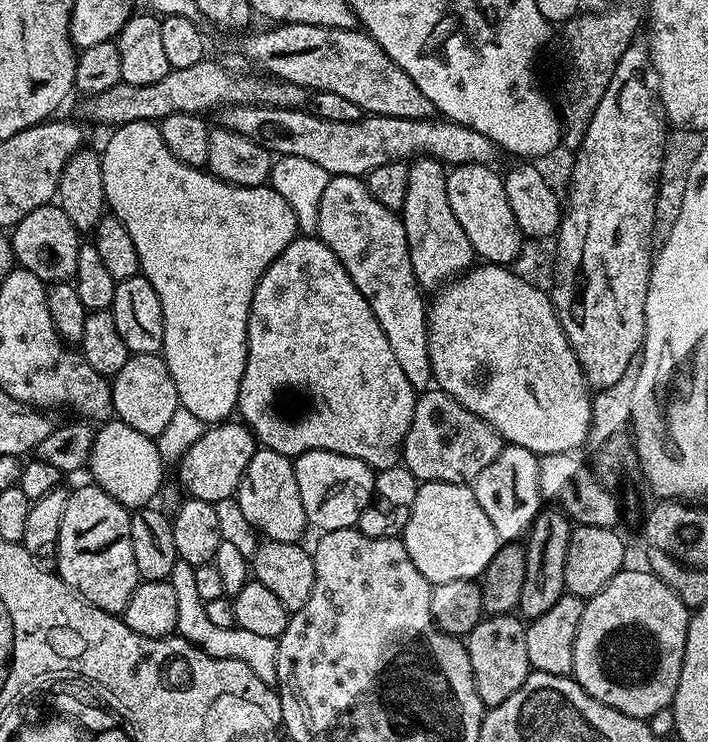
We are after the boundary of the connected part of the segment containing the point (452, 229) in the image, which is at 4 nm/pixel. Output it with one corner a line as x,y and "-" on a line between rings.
416,158
408,168
408,181
404,184
404,212
402,221
408,239
408,257
412,260
412,274
419,287
436,290
442,282
473,267
472,244
454,218
446,198
445,165
431,158

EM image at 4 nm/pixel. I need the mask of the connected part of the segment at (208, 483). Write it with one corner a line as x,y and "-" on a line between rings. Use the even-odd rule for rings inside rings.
221,422
201,431
200,437
179,458
180,484
188,491
189,497
215,502
227,500
235,493
258,444
243,423
232,423

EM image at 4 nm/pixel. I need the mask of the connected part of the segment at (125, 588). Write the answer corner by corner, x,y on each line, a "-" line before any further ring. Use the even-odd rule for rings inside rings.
97,486
73,491
60,519
54,553
55,571
85,604
101,608
103,612
123,613
138,583
132,543
128,537
129,523
129,509

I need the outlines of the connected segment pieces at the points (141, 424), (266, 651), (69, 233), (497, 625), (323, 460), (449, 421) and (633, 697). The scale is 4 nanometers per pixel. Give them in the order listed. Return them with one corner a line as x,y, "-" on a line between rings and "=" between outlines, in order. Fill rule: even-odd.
129,355
128,361
111,377
110,392
111,388
115,419
148,437
156,438
177,410
177,405
170,399
168,370
159,355
=
176,560
173,564
170,583
176,589
177,605
177,633
184,637
189,643
195,645
201,651
207,653
210,657
218,657
223,660
241,661
248,668
254,670
256,674
266,682
275,681
277,666
277,644
273,637
253,634
244,631
241,628
232,627
228,629
220,629
215,627
208,616
206,616
203,605
199,599
194,598
194,571
186,562
-
186,585
186,586
184,586
-
188,599
193,601
188,605
184,601
=
47,203
32,212
25,212
11,229
10,239
15,263
35,279
41,282
60,282
73,275
78,255
78,233
70,218
66,218
58,206
=
488,614
476,623
466,637
476,693
486,706
501,704
528,677
530,665
526,654
526,628
516,614
=
310,450
294,460
294,485
299,506
309,525
320,528
321,533
354,528
359,525
360,515
372,500
376,477
364,460
343,456
326,450
=
432,404
413,414
412,425
404,436
402,464
417,481
441,480
447,484
471,481
478,469
493,455
492,429
470,412
455,411
447,412
446,409
=
622,570
597,596
584,605
584,613
576,627
574,662
571,675
598,702
627,716
647,721
658,710
669,707
676,693
684,661
684,647
690,609
651,571

